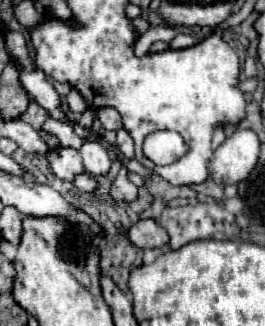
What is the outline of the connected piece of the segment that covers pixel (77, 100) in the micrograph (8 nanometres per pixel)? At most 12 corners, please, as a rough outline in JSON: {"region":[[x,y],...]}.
{"region":[[78,90],[66,96],[70,110],[83,113],[88,108]]}

